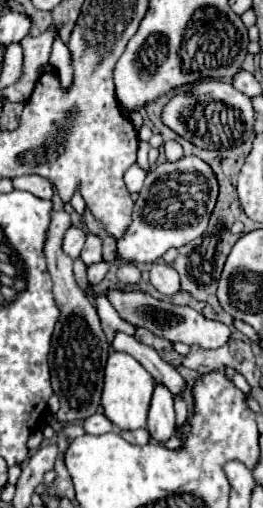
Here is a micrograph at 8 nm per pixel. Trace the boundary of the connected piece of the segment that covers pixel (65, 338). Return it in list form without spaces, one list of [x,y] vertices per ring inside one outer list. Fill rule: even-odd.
[[[53,211],[53,219],[49,223],[49,235],[45,239],[45,261],[47,269],[53,279],[53,295],[55,303],[61,311],[61,319],[55,325],[53,337],[51,337],[51,387],[53,393],[61,401],[61,409],[57,413],[57,419],[61,423],[81,423],[89,415],[93,415],[99,407],[101,401],[101,391],[103,391],[103,371],[107,363],[107,353],[109,345],[105,341],[99,315],[95,307],[89,303],[87,295],[83,289],[77,285],[73,277],[73,259],[63,253],[61,243],[63,243],[63,233],[71,225],[69,213]]]

